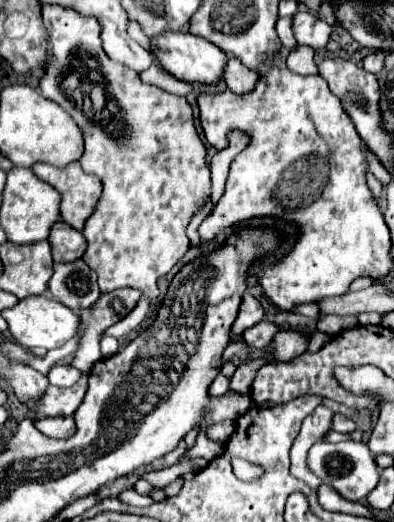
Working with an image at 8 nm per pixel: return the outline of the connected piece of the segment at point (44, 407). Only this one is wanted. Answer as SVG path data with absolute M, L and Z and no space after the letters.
M84 375L76 385L72 387L48 387L44 391L44 397L40 397L34 413L36 415L60 415L60 417L66 417L66 415L74 415L74 411L80 407L84 395L86 395L86 389L88 389L88 377Z

